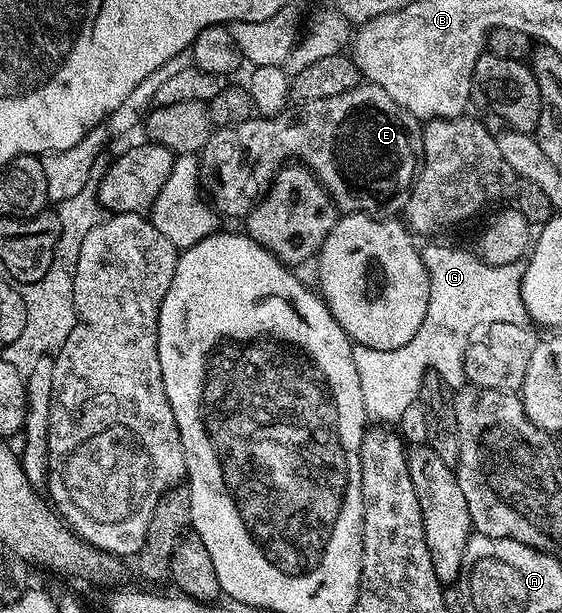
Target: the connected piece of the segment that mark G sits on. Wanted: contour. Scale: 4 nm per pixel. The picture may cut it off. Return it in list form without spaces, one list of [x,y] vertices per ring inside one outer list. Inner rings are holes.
[[[439,241],[428,243],[431,244],[421,251],[429,273],[429,305],[421,329],[417,329],[407,347],[396,351],[368,347],[359,347],[357,351],[357,381],[361,381],[361,397],[365,401],[368,420],[375,425],[390,424],[390,419],[399,419],[407,411],[406,405],[399,403],[395,396],[395,378],[407,379],[412,375],[415,378],[411,383],[412,392],[417,393],[423,388],[423,378],[430,371],[441,378],[459,375],[459,365],[465,361],[467,347],[484,328],[501,322],[522,325],[528,322],[521,297],[522,262],[489,265],[474,250],[442,247]]]

